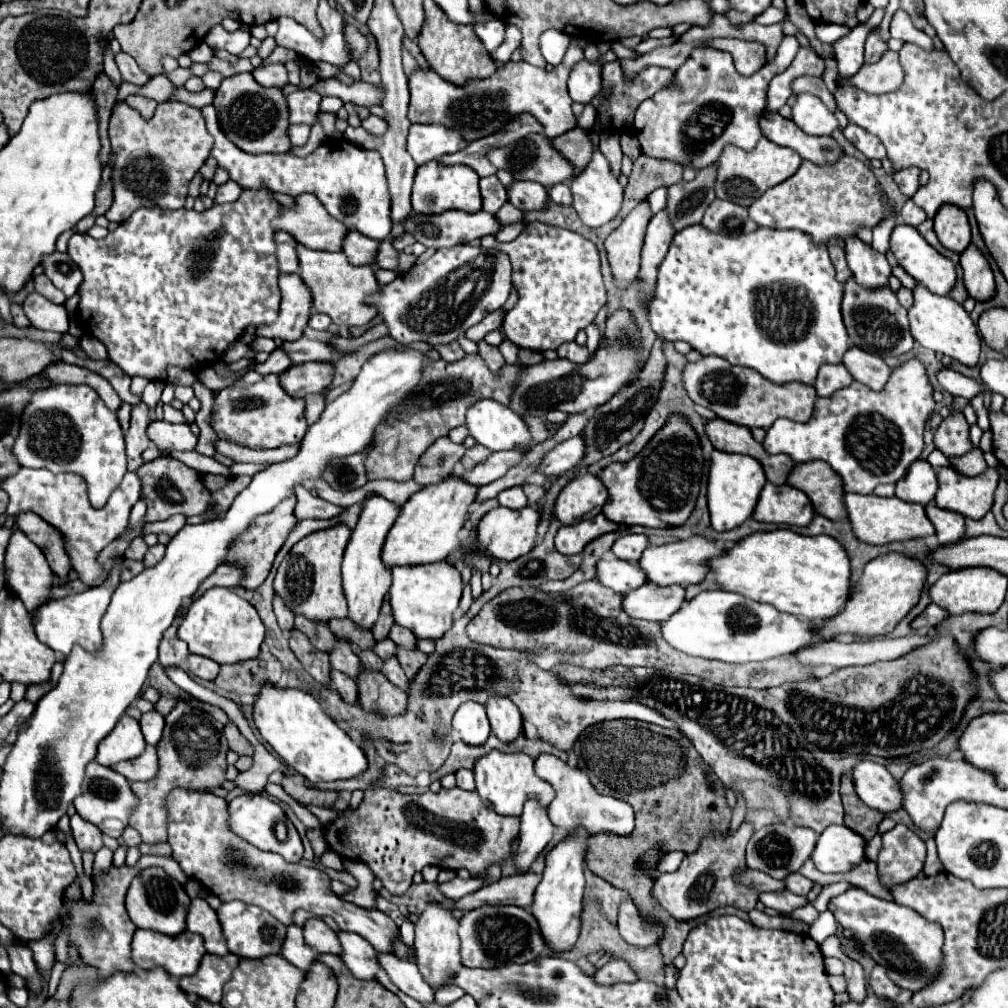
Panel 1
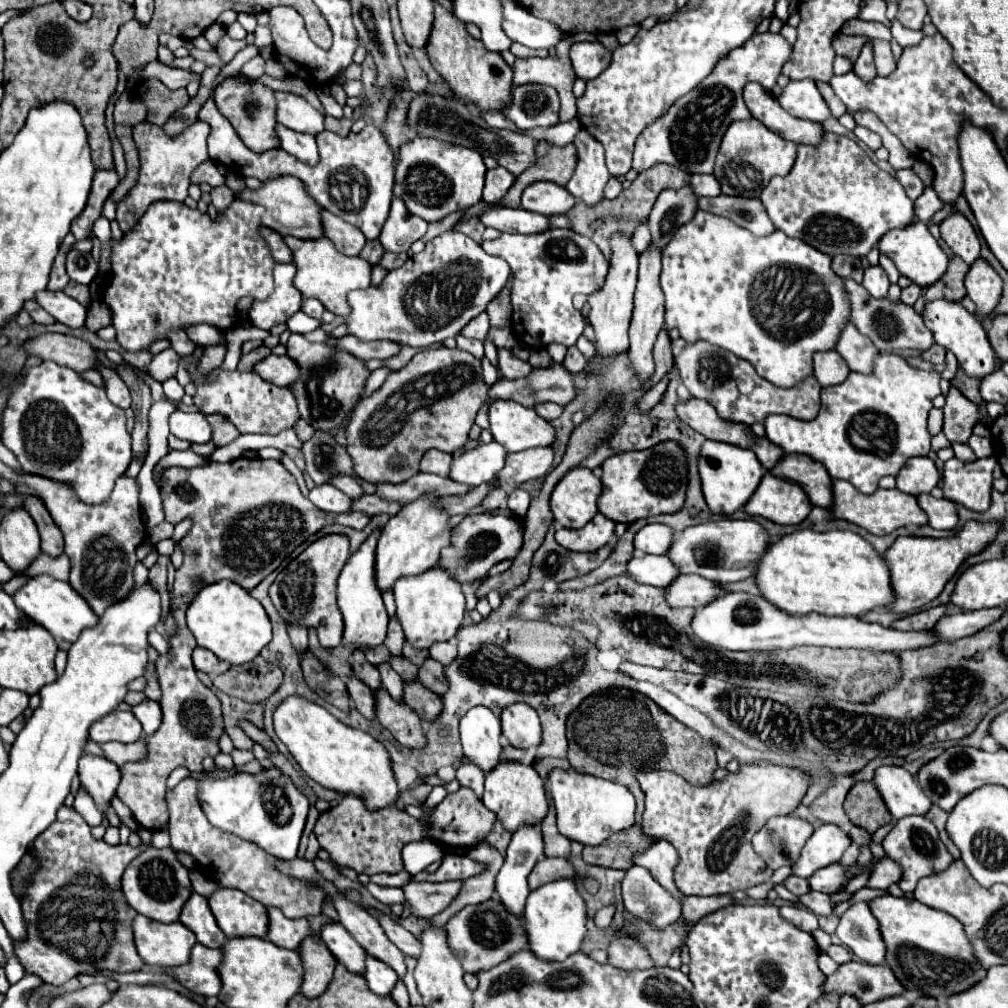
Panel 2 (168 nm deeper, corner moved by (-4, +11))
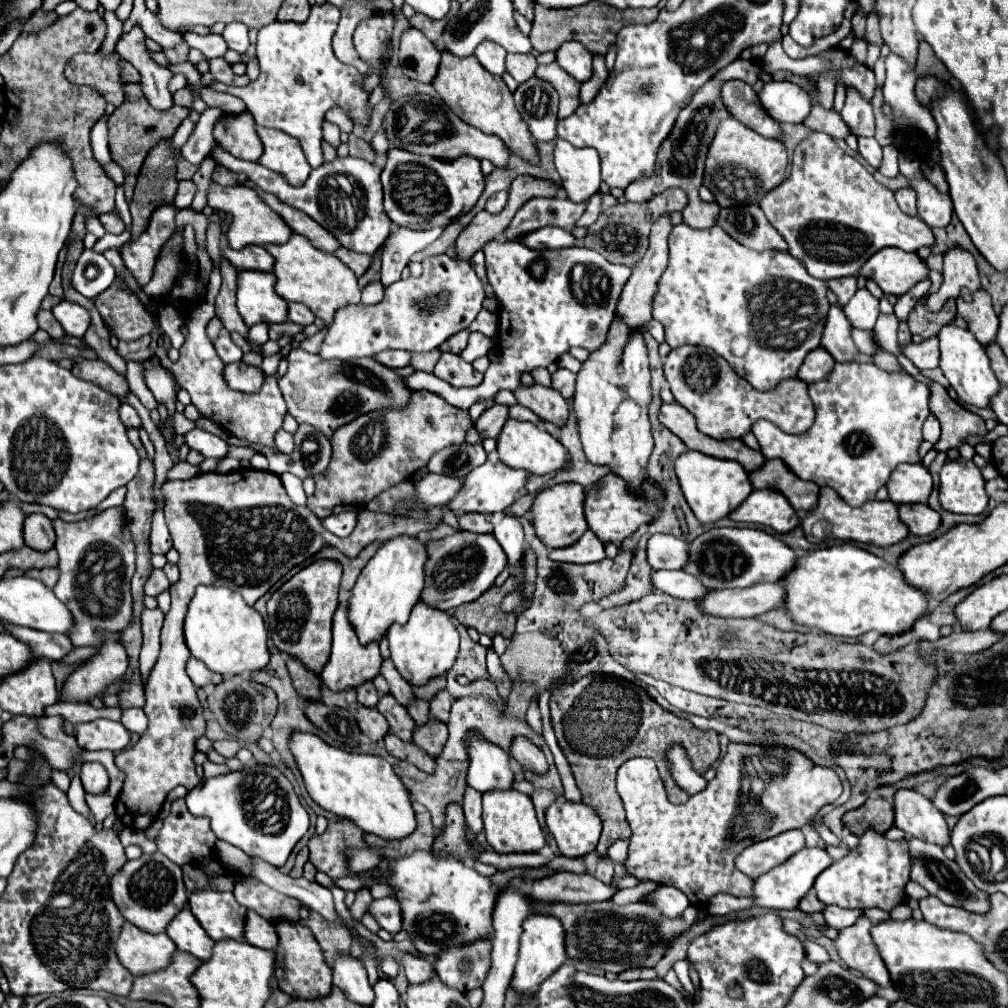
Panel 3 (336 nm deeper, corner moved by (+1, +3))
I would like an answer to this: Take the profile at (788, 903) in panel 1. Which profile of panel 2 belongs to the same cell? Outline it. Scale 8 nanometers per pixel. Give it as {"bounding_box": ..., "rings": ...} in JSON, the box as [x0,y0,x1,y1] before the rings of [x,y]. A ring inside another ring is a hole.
{"bounding_box":[798,891,832,915],"rings":[[[808,891],[808,893],[804,893],[804,897],[798,897],[798,899],[800,899],[800,905],[814,911],[816,915],[832,913],[832,901],[828,899],[828,895],[824,895],[820,891]]]}

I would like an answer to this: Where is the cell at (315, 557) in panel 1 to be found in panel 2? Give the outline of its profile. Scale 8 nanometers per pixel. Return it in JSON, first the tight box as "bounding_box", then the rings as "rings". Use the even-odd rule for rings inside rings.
{"bounding_box":[270,535,350,647],"rings":[[[324,535],[310,543],[302,555],[290,561],[288,571],[280,571],[280,577],[270,585],[270,599],[282,619],[292,625],[316,627],[320,645],[336,647],[342,643],[344,617],[336,601],[336,579],[350,557],[350,539],[346,535]]]}

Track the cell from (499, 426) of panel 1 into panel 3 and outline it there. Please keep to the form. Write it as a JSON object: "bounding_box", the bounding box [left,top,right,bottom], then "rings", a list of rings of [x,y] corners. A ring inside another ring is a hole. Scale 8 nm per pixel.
{"bounding_box":[497,419,571,475],"rings":[[[507,419],[501,435],[497,437],[497,451],[499,459],[511,467],[511,469],[523,469],[533,475],[549,475],[549,473],[559,473],[571,467],[571,455],[569,451],[547,431],[539,429],[533,423],[521,423],[515,419]]]}

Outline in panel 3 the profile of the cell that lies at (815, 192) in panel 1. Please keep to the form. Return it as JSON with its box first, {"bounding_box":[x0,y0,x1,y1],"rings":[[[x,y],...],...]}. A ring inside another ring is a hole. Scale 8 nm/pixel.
{"bounding_box":[759,131,935,281],"rings":[[[821,131],[809,133],[809,137],[805,137],[795,147],[791,175],[781,185],[771,189],[761,199],[759,205],[763,213],[767,215],[767,219],[771,221],[771,225],[787,241],[789,253],[805,265],[811,277],[821,279],[821,281],[857,275],[863,263],[883,247],[899,247],[903,251],[917,251],[921,247],[931,249],[935,245],[935,235],[931,227],[925,225],[919,217],[905,215],[897,207],[893,193],[885,185],[875,181],[875,177],[855,157],[849,157],[835,143],[833,137]]]}

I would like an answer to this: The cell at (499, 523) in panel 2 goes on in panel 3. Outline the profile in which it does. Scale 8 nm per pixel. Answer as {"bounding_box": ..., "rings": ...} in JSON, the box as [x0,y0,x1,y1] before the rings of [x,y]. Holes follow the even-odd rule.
{"bounding_box":[421,531,507,611],"rings":[[[459,531],[451,537],[429,541],[427,563],[425,563],[425,587],[421,593],[421,601],[439,609],[451,611],[459,605],[471,603],[481,597],[497,579],[497,575],[507,567],[507,555],[493,535],[477,535]]]}

